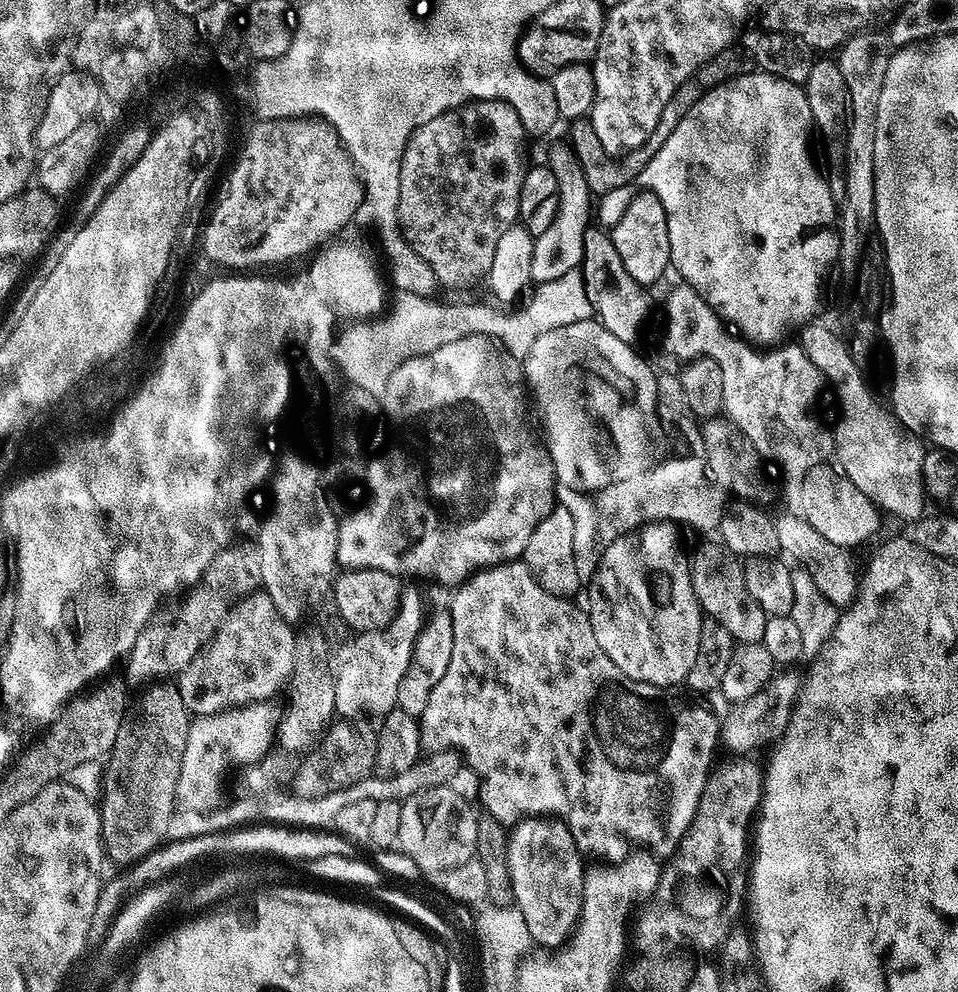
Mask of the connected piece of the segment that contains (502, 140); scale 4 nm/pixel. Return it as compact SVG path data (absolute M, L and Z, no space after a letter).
M472 100L468 104L451 108L434 118L430 118L430 122L418 126L412 137L409 138L406 150L402 154L402 166L398 178L398 210L396 211L396 217L400 223L400 234L404 237L404 241L416 251L416 257L419 260L426 262L426 266L430 266L430 270L434 270L437 281L443 287L445 284L448 288L468 288L471 284L478 283L479 280L480 282L483 281L487 277L491 263L494 260L494 250L497 249L498 238L501 238L508 227L517 223L520 214L520 195L516 193L516 180L522 182L526 171L526 163L524 164L522 154L524 136L526 137L524 124L509 104L501 100Z

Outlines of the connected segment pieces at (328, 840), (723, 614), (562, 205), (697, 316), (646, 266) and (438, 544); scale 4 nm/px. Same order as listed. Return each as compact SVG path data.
M259 823L244 826L241 828L227 829L221 832L208 832L188 839L182 839L170 843L164 843L159 848L156 848L150 855L146 855L143 859L136 861L133 865L129 865L123 869L119 876L110 879L107 883L104 882L100 887L98 902L92 920L89 923L88 930L85 934L87 947L98 948L103 943L107 936L110 925L114 921L116 913L125 905L125 901L130 899L135 892L139 892L142 888L150 886L159 881L169 879L172 875L179 873L180 869L187 866L196 860L206 858L208 856L224 856L223 858L240 858L242 854L270 854L288 860L302 860L302 862L309 862L314 859L322 858L322 856L340 856L340 857L355 857L356 851L355 843L351 840L345 839L336 833L326 830L307 829L301 827L291 827L287 825L277 825L273 823Z
M715 543L713 544L702 545L693 556L690 556L688 573L694 598L700 604L701 613L707 619L718 622L718 626L722 626L722 630L726 630L726 634L730 634L733 641L740 644L757 643L766 619L764 612L750 603L748 593L744 591L743 579L728 569L728 564L724 561L725 553Z
M564 141L551 146L546 162L558 178L558 213L549 229L535 237L533 246L532 282L537 285L562 278L564 274L577 271L584 260L585 232L591 225L592 193L582 172L581 164L571 147Z
M680 282L677 285L677 288L669 290L668 297L664 300L664 316L668 319L668 329L664 332L665 354L679 362L697 356L709 356L718 362L722 370L723 411L727 419L739 428L760 457L769 465L772 463L774 467L780 468L781 474L789 482L801 480L814 466L831 461L833 429L828 424L824 425L824 420L820 417L820 399L824 396L824 388L826 392L826 381L819 369L810 363L800 344L784 342L761 350L729 331L720 315L689 284Z
M640 190L640 193L629 202L624 208L624 213L616 220L616 225L610 228L610 235L614 242L614 250L618 250L618 258L622 258L622 266L626 274L641 286L649 286L655 280L660 280L664 276L664 271L669 271L672 263L670 254L670 234L666 230L666 210L662 210L662 202L653 192Z
M467 336L458 342L450 342L446 346L442 346L438 350L434 350L425 356L415 356L406 362L402 362L394 370L394 374L390 374L390 378L386 382L386 390L382 397L382 416L388 419L388 441L384 444L384 449L373 458L368 464L368 469L363 469L362 480L364 476L364 484L368 487L368 493L364 496L364 501L349 514L348 517L341 519L336 526L336 563L341 569L351 570L354 568L373 568L374 570L386 570L387 572L399 573L399 568L420 568L421 572L428 575L430 579L437 580L440 584L445 584L448 590L455 589L464 583L473 572L480 571L481 568L490 568L494 564L507 564L509 560L520 560L526 550L526 542L530 542L530 534L534 534L534 526L538 526L538 522L542 522L542 518L546 518L546 514L550 514L553 508L557 507L556 489L556 471L552 465L552 459L548 453L547 447L542 443L541 437L532 433L532 424L528 421L528 408L530 412L530 400L526 395L526 381L524 378L523 363L517 357L511 356L507 350L500 347L495 339L486 336Z

